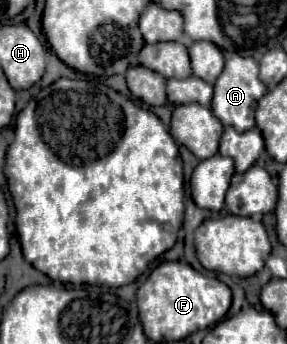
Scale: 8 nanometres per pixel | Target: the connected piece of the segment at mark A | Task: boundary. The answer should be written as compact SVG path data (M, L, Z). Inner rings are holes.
M230 54L226 58L226 66L220 74L220 78L214 84L214 96L212 96L212 112L224 126L234 126L238 132L250 130L254 122L254 112L258 100L266 94L266 86L258 78L258 64L254 58L244 58L240 54Z

